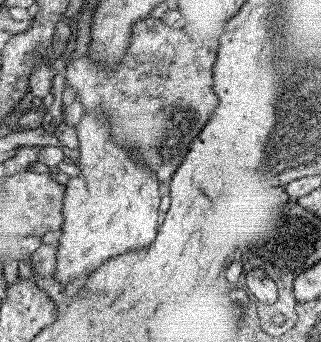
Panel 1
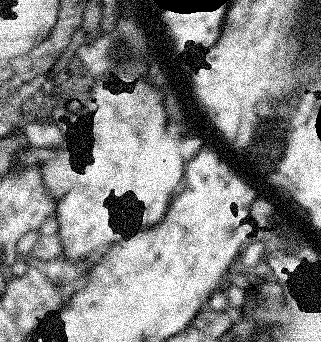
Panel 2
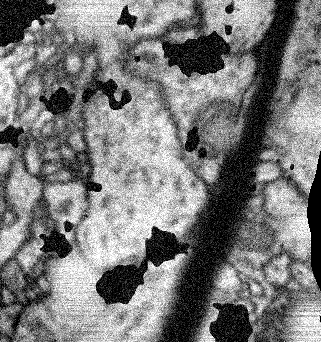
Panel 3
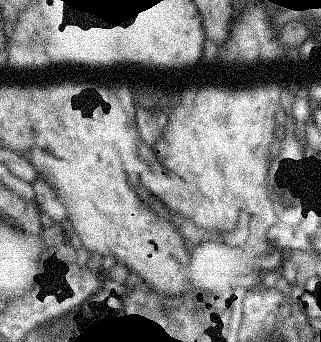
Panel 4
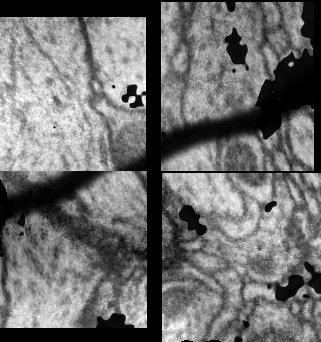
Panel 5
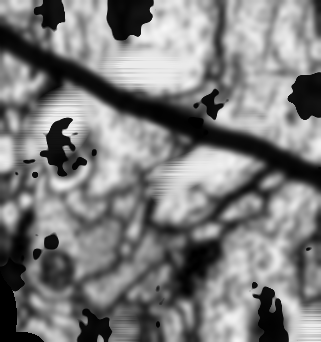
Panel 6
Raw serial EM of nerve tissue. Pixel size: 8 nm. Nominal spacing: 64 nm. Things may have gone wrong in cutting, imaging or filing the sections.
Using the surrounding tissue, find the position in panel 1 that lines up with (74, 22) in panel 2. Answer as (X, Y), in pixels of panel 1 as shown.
(55, 22)

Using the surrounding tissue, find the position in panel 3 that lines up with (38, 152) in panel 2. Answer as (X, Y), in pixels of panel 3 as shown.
(45, 177)

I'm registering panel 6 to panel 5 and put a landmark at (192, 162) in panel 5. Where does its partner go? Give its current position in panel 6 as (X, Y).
(110, 161)

